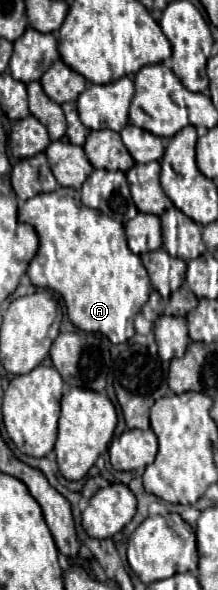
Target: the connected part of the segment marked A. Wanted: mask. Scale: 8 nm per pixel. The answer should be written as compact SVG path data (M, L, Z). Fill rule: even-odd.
M57 188L49 194L37 194L27 200L19 210L19 222L31 224L39 236L39 250L29 262L27 276L31 284L37 288L51 288L59 292L67 304L67 316L73 326L83 332L99 332L107 336L113 344L127 342L135 330L133 320L141 306L147 302L151 292L151 282L147 270L137 254L133 254L127 246L127 238L123 224L115 222L107 214L85 208L79 200L79 192L73 188Z

